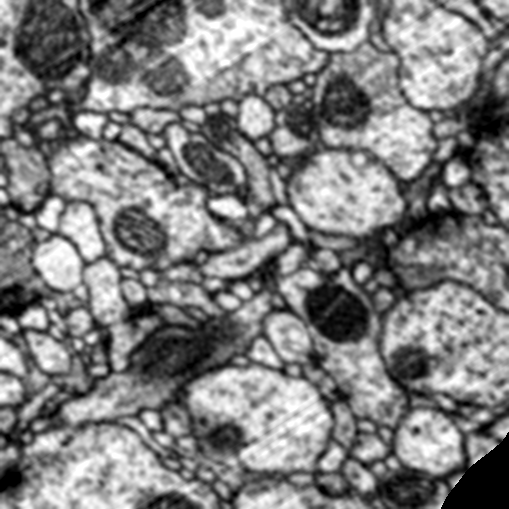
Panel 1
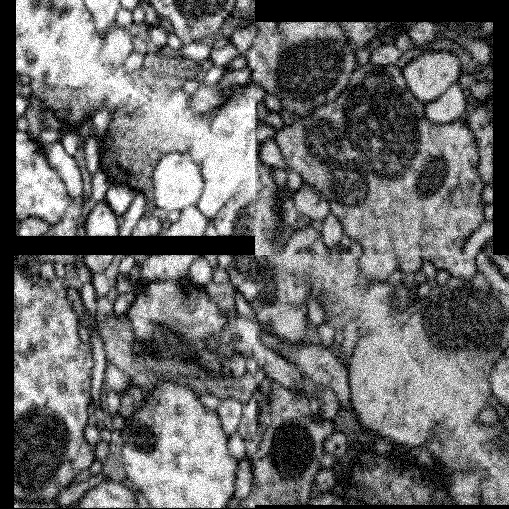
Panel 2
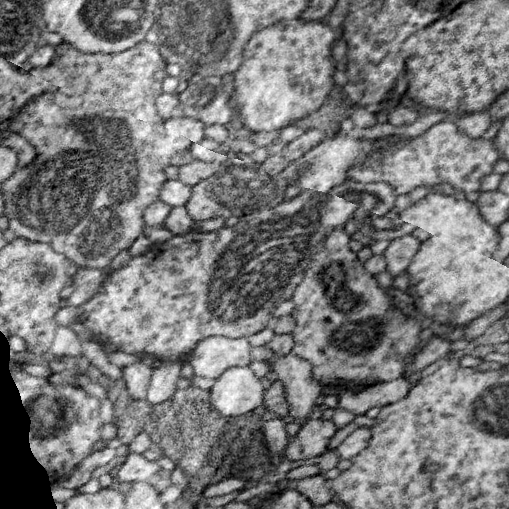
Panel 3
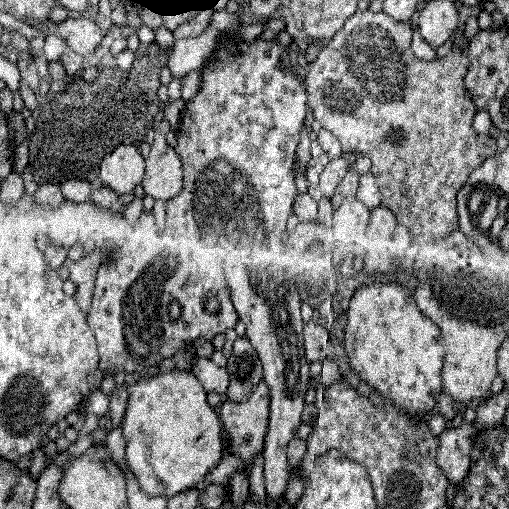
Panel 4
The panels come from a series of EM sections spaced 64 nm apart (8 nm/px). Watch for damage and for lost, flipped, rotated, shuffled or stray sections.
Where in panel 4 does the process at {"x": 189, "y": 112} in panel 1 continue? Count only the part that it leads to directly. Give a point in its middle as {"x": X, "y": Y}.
{"x": 334, "y": 174}

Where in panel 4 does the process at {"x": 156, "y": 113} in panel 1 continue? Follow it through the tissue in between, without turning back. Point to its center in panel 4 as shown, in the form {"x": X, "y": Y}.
{"x": 332, "y": 147}

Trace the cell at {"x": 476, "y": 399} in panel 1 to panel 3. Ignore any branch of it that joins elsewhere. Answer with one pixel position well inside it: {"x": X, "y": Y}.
{"x": 460, "y": 63}

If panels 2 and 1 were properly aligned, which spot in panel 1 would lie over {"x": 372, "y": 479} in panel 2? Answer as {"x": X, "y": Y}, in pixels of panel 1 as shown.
{"x": 408, "y": 264}

